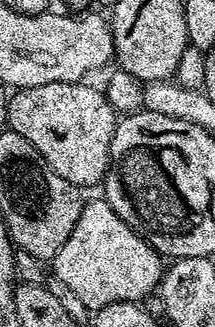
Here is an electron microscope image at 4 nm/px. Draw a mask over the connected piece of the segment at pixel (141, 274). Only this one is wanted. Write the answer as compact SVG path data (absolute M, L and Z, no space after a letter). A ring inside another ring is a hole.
M104 198L87 199L80 218L68 242L60 246L52 261L52 274L60 280L76 298L93 310L112 306L112 302L141 302L162 283L164 260L140 233Z

